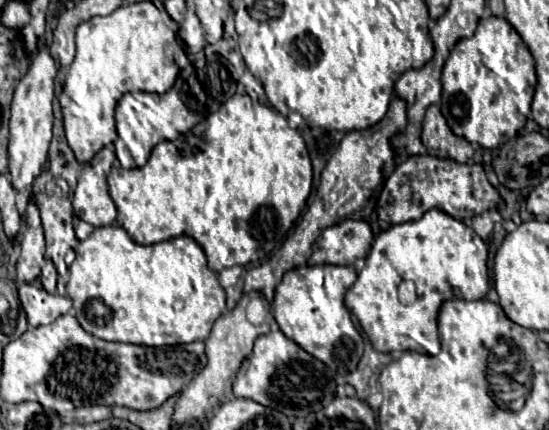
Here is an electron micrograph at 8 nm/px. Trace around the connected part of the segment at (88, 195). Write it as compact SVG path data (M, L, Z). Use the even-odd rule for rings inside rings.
M108 149L96 153L94 159L90 159L84 165L74 191L74 199L72 199L74 213L82 221L94 227L110 225L116 219L116 205L108 195L108 183L106 183L106 177L112 167L112 159L114 153L110 153Z

